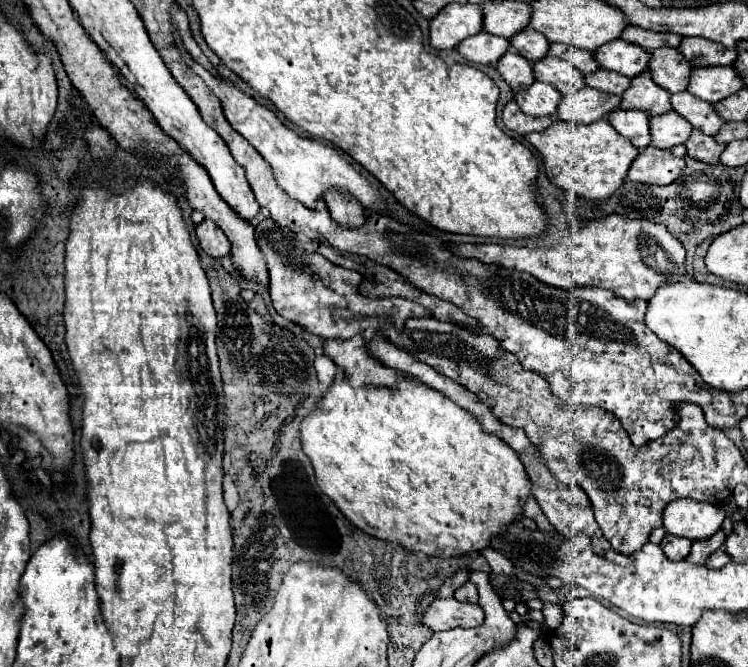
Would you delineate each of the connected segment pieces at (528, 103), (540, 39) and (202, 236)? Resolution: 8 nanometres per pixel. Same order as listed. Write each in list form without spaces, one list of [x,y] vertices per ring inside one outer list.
[[[535,81],[529,89],[523,89],[515,95],[515,101],[521,107],[521,111],[533,117],[555,117],[561,99],[563,97],[561,93],[557,93],[557,89],[541,81]]]
[[[529,27],[519,31],[517,35],[513,35],[509,41],[527,61],[539,61],[549,51],[549,41],[545,39],[545,35],[533,31]]]
[[[205,219],[201,225],[197,225],[197,239],[199,239],[199,245],[201,249],[215,257],[215,259],[221,259],[221,257],[227,257],[231,253],[231,243],[229,239],[225,237],[225,233],[209,219]]]

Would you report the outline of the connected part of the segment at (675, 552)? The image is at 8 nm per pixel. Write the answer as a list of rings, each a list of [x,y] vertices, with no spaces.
[[[665,535],[663,541],[659,543],[659,547],[663,549],[663,553],[671,559],[671,561],[681,561],[689,555],[691,551],[691,541],[685,541],[685,537],[673,537],[673,535]]]

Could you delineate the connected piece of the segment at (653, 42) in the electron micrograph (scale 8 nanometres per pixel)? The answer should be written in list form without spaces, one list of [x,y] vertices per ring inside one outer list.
[[[627,27],[621,35],[621,39],[637,43],[649,51],[659,49],[659,47],[679,47],[681,45],[681,35],[677,33],[657,33],[657,31],[645,31],[645,29],[637,29],[637,27]]]

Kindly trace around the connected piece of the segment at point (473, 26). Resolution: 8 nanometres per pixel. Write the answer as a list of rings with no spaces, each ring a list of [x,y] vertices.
[[[451,3],[431,19],[429,43],[435,49],[453,49],[483,29],[483,11],[473,3]]]

